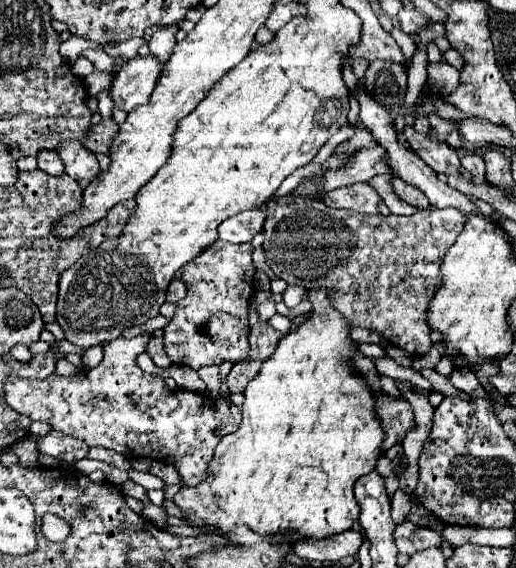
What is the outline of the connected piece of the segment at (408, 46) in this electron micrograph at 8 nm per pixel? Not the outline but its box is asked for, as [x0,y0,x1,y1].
[390,28,417,60]

